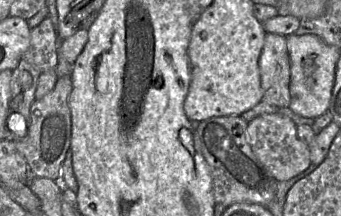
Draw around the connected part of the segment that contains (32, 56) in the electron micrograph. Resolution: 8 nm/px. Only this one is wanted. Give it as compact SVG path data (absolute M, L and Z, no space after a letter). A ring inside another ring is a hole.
M47 16L30 31L30 46L23 59L41 72L56 68L58 64L58 46L60 40L53 23Z

